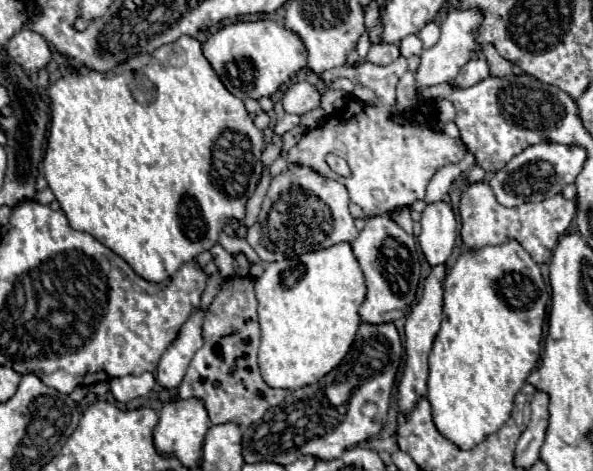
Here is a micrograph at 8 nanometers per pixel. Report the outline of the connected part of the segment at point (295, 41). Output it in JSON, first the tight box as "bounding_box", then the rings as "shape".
{"bounding_box":[202,19,308,99],"shape":[[[272,19],[236,21],[228,27],[222,27],[208,37],[202,49],[224,87],[238,99],[272,97],[282,83],[290,81],[290,77],[308,63],[308,51],[302,39],[284,27],[284,23]]]}

